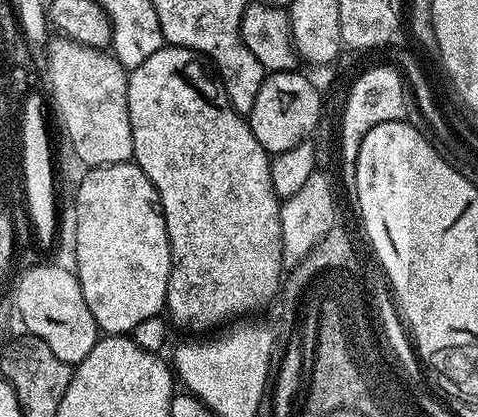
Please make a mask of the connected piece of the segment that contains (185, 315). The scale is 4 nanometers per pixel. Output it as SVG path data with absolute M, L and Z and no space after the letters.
M164 44L161 49L155 51L153 55L148 56L147 61L141 63L131 70L129 73L129 82L127 83L127 111L131 119L131 135L133 136L133 155L132 160L135 164L144 171L147 179L151 179L151 183L157 188L157 194L161 200L161 212L165 214L165 226L167 227L167 235L169 236L169 246L173 252L173 266L169 272L169 282L167 283L167 295L165 296L165 309L170 313L175 320L181 325L211 325L215 321L225 319L235 313L241 313L244 309L249 309L252 305L261 305L264 301L269 301L273 296L278 296L279 290L283 285L283 262L281 260L281 201L275 195L275 187L271 187L271 171L269 163L271 160L270 154L265 152L265 149L259 143L259 139L255 139L255 135L251 131L248 120L242 114L235 111L235 107L231 107L231 103L227 99L224 88L219 84L218 78L207 68L206 62L203 60L200 53L193 49L188 49L182 45Z

